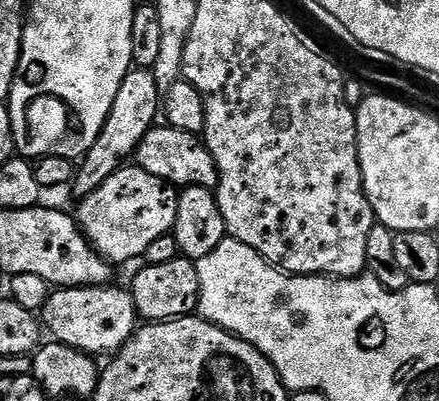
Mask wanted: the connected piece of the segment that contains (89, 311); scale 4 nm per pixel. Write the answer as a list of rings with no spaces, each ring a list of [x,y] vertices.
[[[63,287],[54,290],[39,312],[44,330],[56,342],[71,345],[94,357],[112,356],[120,351],[133,332],[138,330],[139,316],[132,294],[121,287]]]

